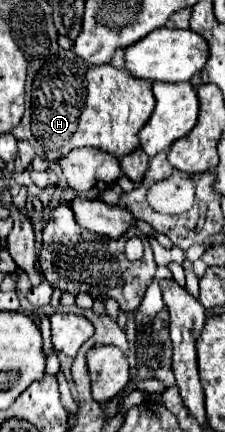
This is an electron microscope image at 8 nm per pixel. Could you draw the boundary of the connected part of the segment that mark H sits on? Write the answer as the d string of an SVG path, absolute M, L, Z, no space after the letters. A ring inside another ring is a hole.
M74 52L50 58L32 82L32 134L48 160L60 160L74 148L96 148L124 158L140 146L138 132L156 106L152 84L130 80L128 72L110 64L88 66Z

